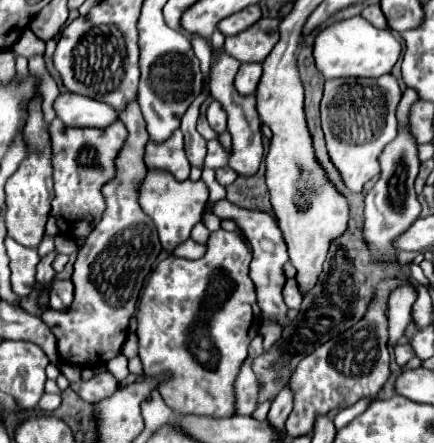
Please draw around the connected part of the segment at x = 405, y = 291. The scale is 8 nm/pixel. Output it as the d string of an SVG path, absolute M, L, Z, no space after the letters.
M402 286L392 292L388 300L388 318L390 318L390 348L398 346L398 340L406 334L406 326L412 322L410 308L416 302L416 292L410 286Z

